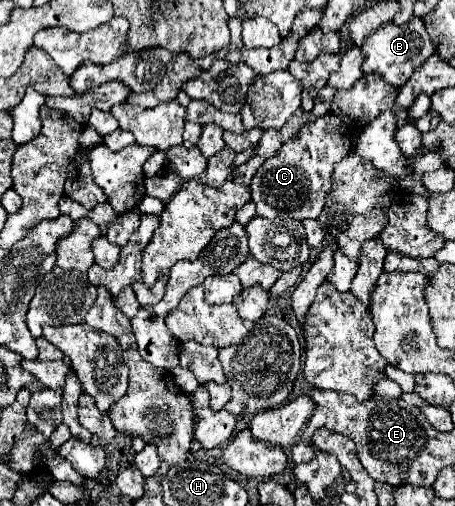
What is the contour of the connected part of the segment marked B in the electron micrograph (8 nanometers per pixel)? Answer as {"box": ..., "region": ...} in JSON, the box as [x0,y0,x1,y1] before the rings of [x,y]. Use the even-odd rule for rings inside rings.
{"box":[360,16,434,88],"region":[[[414,16],[410,22],[406,22],[402,26],[396,26],[392,22],[380,26],[374,34],[370,34],[364,40],[364,44],[360,48],[366,56],[366,60],[362,64],[362,70],[380,74],[386,82],[394,84],[396,88],[404,86],[406,80],[412,76],[412,72],[434,54],[434,46],[430,42],[430,36],[424,28],[422,18],[418,18],[418,16]]]}

